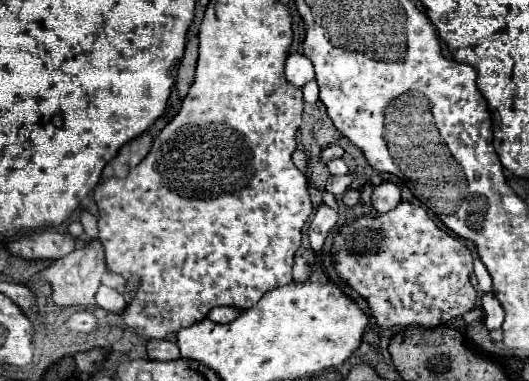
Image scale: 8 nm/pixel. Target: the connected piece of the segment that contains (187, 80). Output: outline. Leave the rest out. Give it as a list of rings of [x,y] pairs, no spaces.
[[[190,39],[186,43],[186,53],[180,61],[178,67],[178,81],[176,81],[176,89],[178,89],[178,97],[184,99],[192,81],[194,81],[194,69],[196,69],[196,59],[198,59],[198,39]]]

